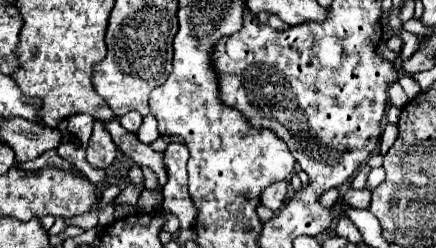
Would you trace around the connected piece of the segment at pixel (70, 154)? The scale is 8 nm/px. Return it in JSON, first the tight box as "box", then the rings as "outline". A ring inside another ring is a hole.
{"box":[56,114,106,184],"outline":[[[74,114],[70,118],[64,118],[58,124],[62,142],[56,152],[62,158],[70,160],[92,183],[98,184],[105,180],[106,174],[102,169],[92,168],[86,159],[86,144],[92,134],[92,124],[94,118],[88,114]]]}

